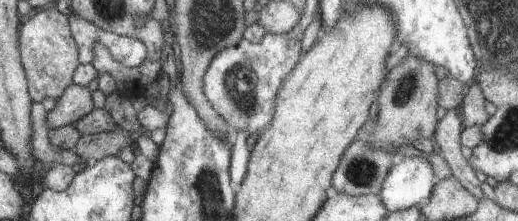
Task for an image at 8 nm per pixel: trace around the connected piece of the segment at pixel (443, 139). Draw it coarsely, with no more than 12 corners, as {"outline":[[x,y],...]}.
{"outline":[[448,110],[432,141],[476,199],[481,191],[476,171],[462,155],[462,119]]}

